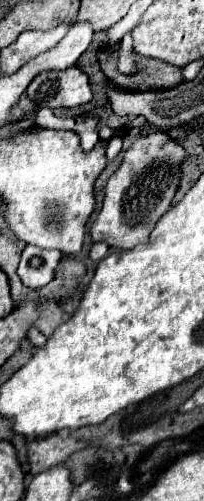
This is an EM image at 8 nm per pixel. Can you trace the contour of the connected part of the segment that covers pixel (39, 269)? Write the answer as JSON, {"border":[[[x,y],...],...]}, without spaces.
{"border":[[[27,245],[21,255],[17,275],[27,289],[31,291],[41,289],[55,277],[59,259],[61,259],[61,251],[47,251],[35,245]]]}

